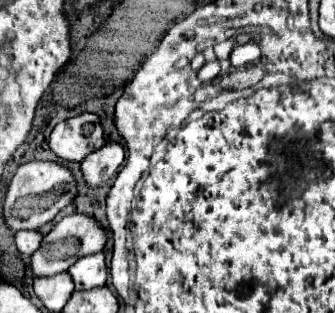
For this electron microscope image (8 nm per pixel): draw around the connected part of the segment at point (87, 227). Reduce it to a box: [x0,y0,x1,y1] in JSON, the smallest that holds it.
[30,214,106,278]

